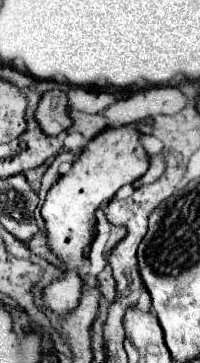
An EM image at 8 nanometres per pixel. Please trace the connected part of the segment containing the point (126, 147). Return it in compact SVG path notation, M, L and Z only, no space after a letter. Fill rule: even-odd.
M134 126L108 128L88 140L82 154L74 162L68 174L64 174L48 192L42 206L42 218L46 222L46 236L50 248L56 256L64 260L68 272L62 280L52 282L44 290L44 302L58 314L68 314L76 308L80 300L80 266L84 252L96 236L96 210L106 200L112 198L124 184L136 182L148 170L148 154L140 142L140 132Z

